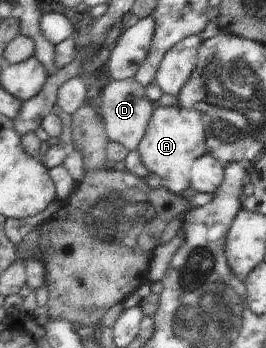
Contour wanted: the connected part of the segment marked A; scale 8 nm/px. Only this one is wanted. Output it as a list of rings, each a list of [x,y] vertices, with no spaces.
[[[178,102],[171,107],[156,108],[148,123],[143,139],[138,145],[137,151],[141,154],[142,164],[150,173],[158,174],[161,178],[161,186],[174,194],[182,195],[186,188],[190,186],[193,162],[207,153],[205,128],[201,118],[202,113],[199,110],[181,107]]]

